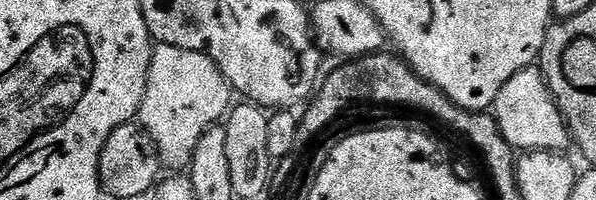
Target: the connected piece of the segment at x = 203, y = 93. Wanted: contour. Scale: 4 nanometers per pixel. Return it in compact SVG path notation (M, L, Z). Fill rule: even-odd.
M164 43L152 50L147 88L137 119L149 137L153 137L164 168L190 168L197 141L201 141L204 132L228 114L233 103L231 95L233 96L231 84L208 55L189 49L177 49Z

